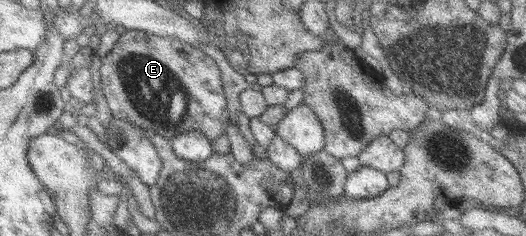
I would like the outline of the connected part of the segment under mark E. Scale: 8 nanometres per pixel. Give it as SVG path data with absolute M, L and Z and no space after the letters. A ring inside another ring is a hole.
M136 30L119 34L112 48L102 57L99 67L99 88L113 118L123 118L130 124L152 131L165 139L185 132L200 132L208 140L218 138L228 124L226 99L221 87L217 64L200 48L179 41L177 38L154 36Z

